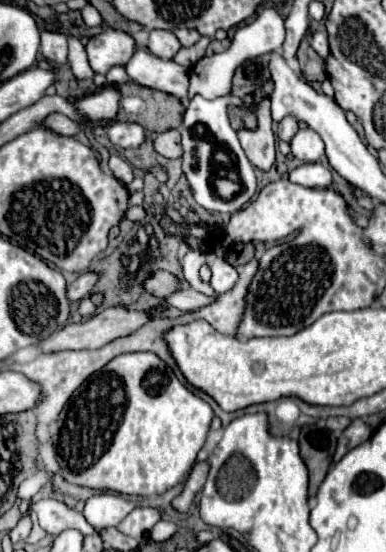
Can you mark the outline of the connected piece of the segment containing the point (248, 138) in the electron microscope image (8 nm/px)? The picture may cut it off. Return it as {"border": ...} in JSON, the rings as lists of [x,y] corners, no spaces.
{"border":[[[269,98],[261,100],[257,106],[255,106],[255,112],[257,112],[257,120],[259,120],[259,126],[257,130],[239,130],[237,136],[241,140],[241,146],[249,158],[249,162],[267,172],[273,162],[275,162],[275,136],[273,136],[273,130],[271,130],[271,112],[269,112]]]}

